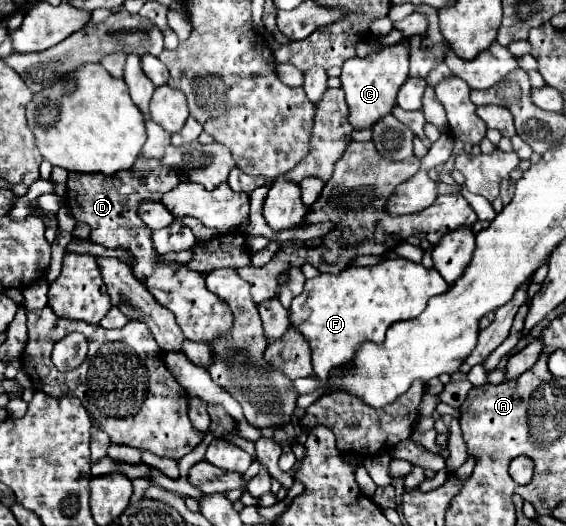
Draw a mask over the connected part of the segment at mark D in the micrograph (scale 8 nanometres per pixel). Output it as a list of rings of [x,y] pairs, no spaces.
[[[139,156],[131,170],[131,178],[129,172],[117,172],[113,176],[69,174],[67,196],[63,196],[63,202],[67,202],[75,220],[83,220],[91,226],[91,242],[105,248],[125,248],[135,256],[135,278],[147,286],[161,306],[175,314],[185,338],[211,344],[217,336],[231,330],[231,310],[205,288],[205,276],[201,272],[191,272],[185,264],[159,264],[159,254],[151,244],[151,230],[137,216],[137,206],[147,198],[147,192],[169,192],[175,184],[179,184],[175,170],[161,166],[159,160],[143,160],[143,156]]]

